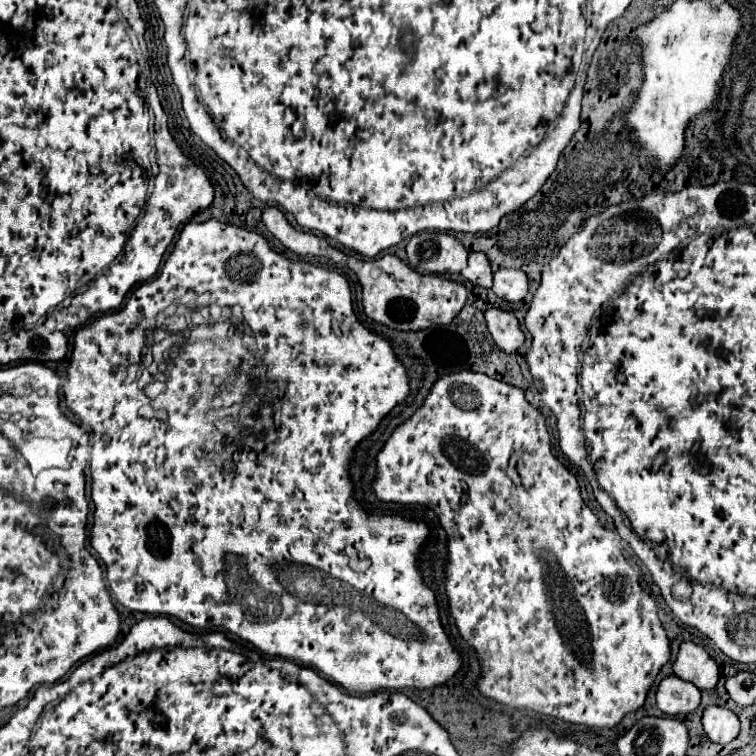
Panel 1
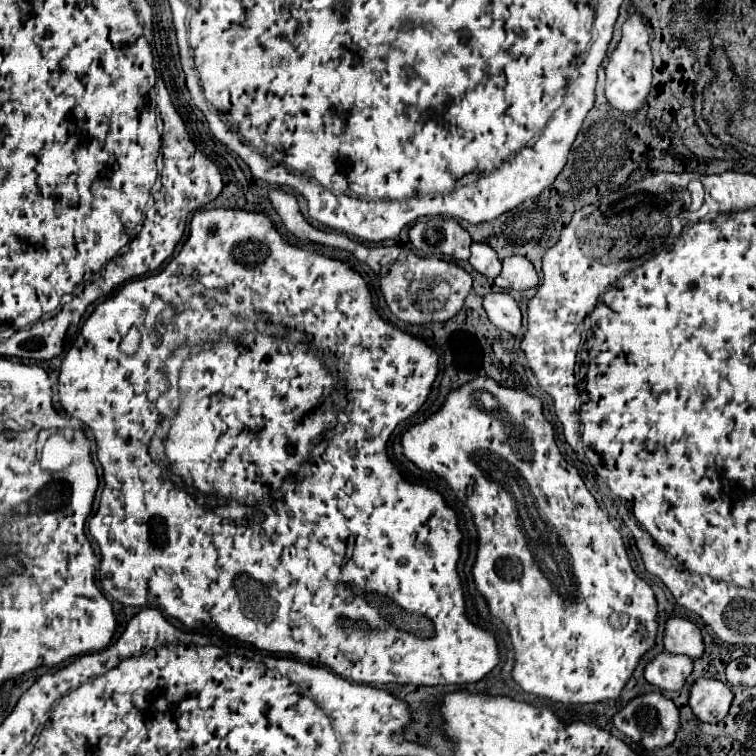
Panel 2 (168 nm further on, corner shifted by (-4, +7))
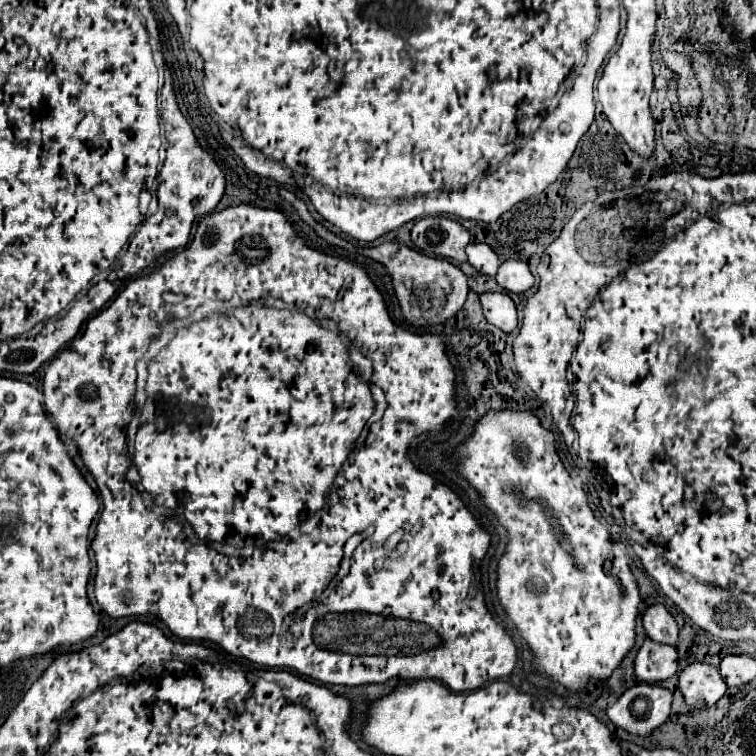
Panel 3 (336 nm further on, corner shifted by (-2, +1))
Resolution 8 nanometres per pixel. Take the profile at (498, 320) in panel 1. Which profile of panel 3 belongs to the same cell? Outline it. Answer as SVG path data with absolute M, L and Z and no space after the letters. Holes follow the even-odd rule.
M481 293L483 313L487 321L499 327L505 333L511 333L517 327L517 311L515 303L507 293Z

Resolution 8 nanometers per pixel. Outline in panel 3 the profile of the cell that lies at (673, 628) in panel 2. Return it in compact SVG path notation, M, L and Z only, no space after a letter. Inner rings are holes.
M649 605L643 611L643 627L647 631L647 637L657 643L677 645L679 641L679 627L663 605Z

